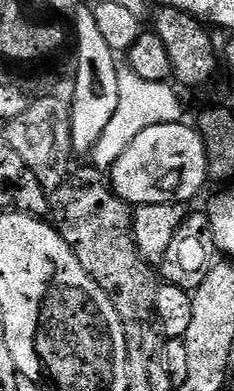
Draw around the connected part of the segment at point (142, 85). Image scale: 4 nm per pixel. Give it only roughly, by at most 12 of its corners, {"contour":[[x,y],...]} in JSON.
{"contour":[[120,69],[117,112],[91,149],[90,165],[110,171],[145,132],[183,122],[167,82]]}

